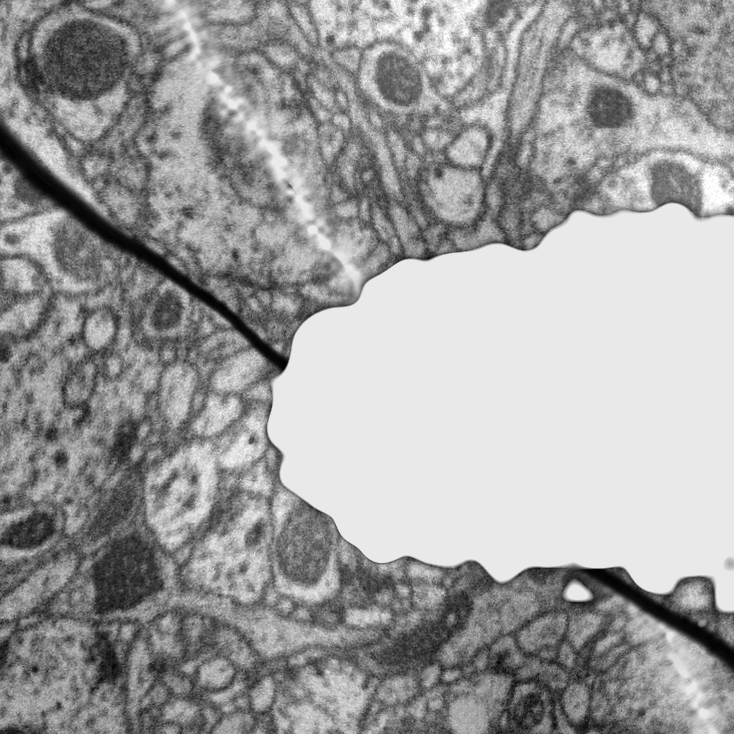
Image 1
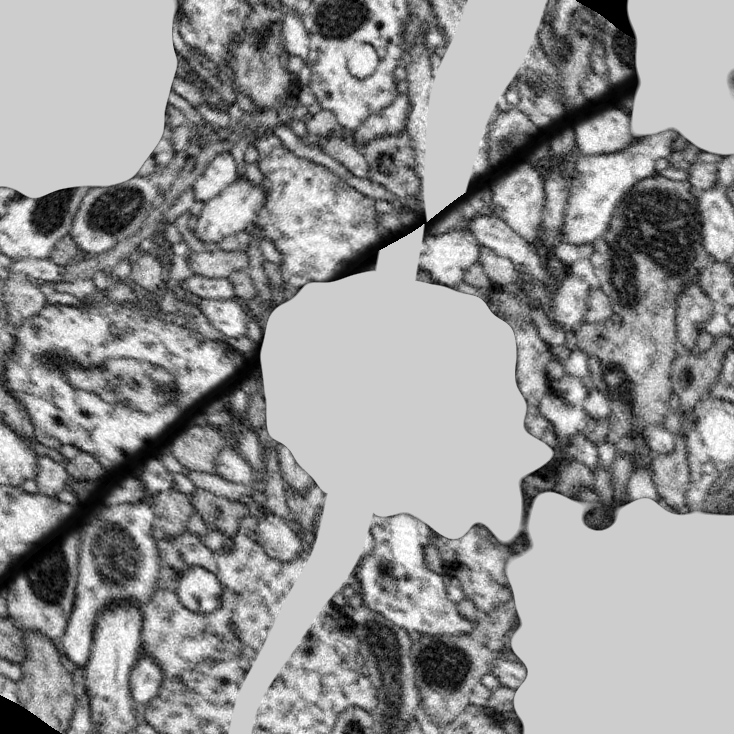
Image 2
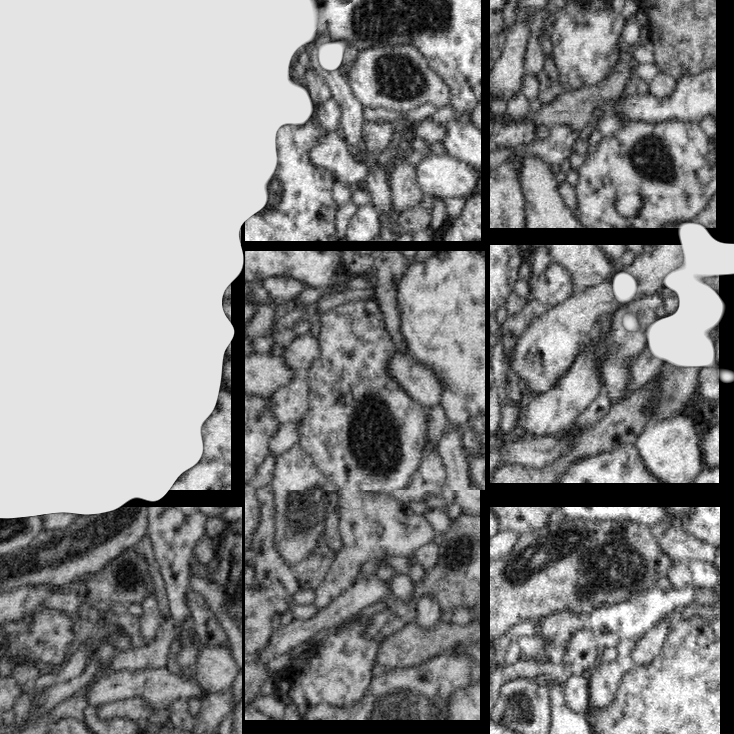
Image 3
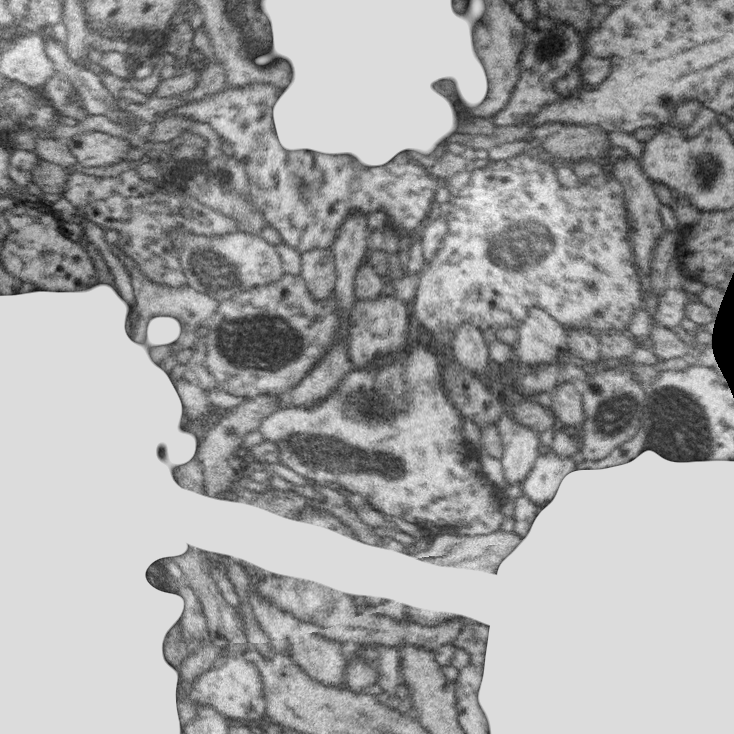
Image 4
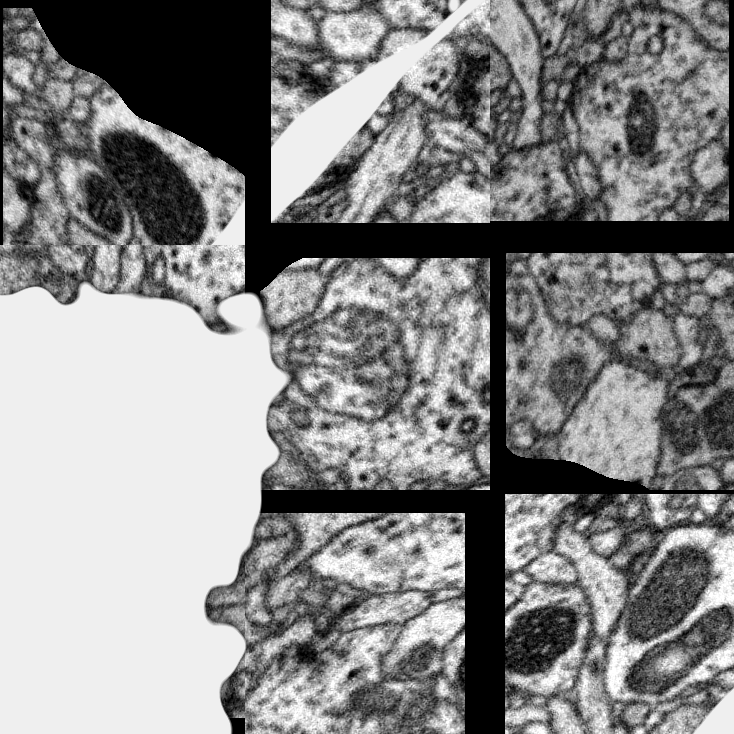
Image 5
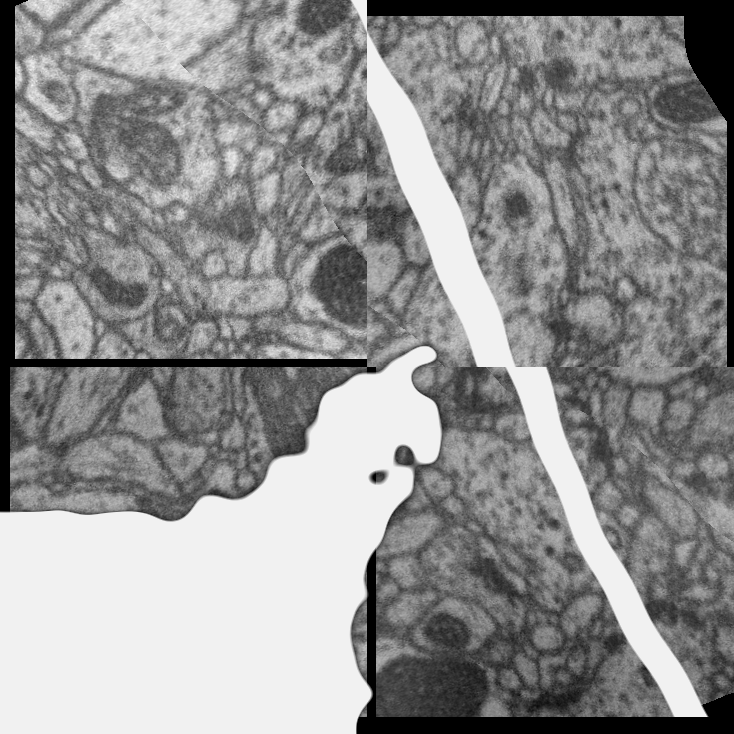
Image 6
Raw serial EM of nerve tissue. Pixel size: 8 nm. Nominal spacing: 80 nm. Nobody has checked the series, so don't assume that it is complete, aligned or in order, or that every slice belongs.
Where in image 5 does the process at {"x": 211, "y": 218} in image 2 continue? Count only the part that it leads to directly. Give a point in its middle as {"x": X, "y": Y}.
{"x": 283, "y": 21}

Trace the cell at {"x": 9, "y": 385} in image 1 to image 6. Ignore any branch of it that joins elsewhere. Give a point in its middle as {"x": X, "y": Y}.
{"x": 680, "y": 308}

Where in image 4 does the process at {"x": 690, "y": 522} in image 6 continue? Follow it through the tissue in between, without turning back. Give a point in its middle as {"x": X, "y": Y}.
{"x": 574, "y": 142}

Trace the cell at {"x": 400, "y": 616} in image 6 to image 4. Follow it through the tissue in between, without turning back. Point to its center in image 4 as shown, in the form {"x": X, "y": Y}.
{"x": 567, "y": 408}

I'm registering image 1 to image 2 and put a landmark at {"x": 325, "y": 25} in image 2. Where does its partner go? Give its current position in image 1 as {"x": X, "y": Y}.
{"x": 654, "y": 172}

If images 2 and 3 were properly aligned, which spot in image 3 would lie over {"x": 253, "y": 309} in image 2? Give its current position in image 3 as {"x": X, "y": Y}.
{"x": 390, "y": 258}

